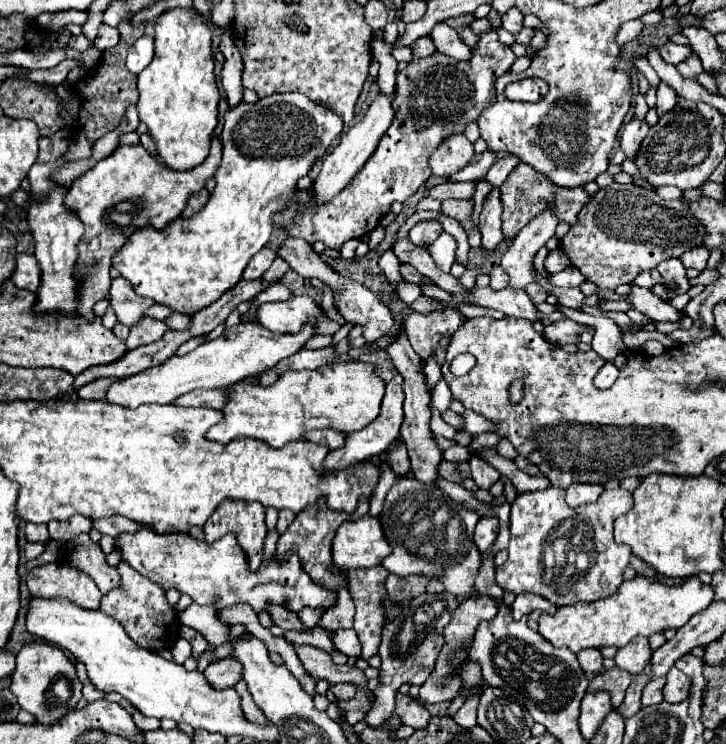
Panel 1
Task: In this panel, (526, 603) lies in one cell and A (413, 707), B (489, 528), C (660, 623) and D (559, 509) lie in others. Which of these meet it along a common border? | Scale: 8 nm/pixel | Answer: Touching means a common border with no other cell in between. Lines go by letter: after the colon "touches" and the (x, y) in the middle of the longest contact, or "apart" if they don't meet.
A: apart
B: apart
C: touches (550, 614)
D: touches (541, 596)

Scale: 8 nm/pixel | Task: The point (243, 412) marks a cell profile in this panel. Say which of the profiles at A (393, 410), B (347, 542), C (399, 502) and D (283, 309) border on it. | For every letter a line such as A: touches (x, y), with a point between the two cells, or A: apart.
A: touches (375, 419)
B: apart
C: apart
D: apart

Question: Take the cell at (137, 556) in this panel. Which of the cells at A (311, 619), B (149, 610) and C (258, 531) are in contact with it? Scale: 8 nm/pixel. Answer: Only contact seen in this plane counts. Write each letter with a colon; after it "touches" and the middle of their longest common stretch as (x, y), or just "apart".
A: touches (310, 607)
B: touches (143, 575)
C: touches (240, 550)

